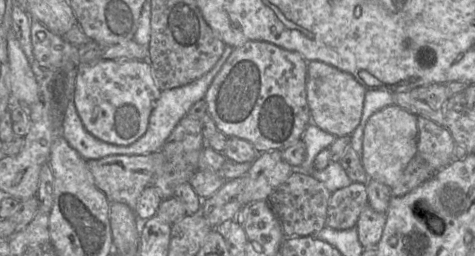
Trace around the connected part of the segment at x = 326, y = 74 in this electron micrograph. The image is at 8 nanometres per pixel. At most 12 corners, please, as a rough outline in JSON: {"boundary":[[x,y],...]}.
{"boundary":[[308,61],[311,122],[336,137],[359,125],[366,89]]}

